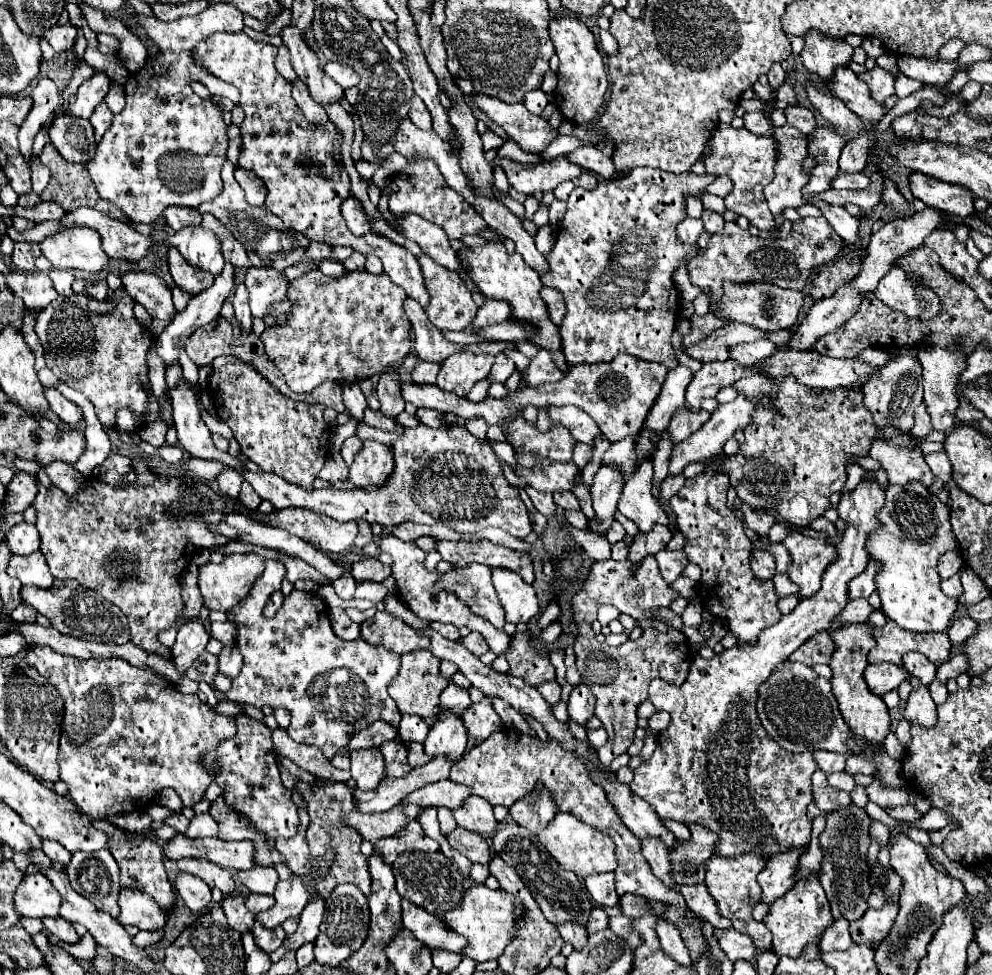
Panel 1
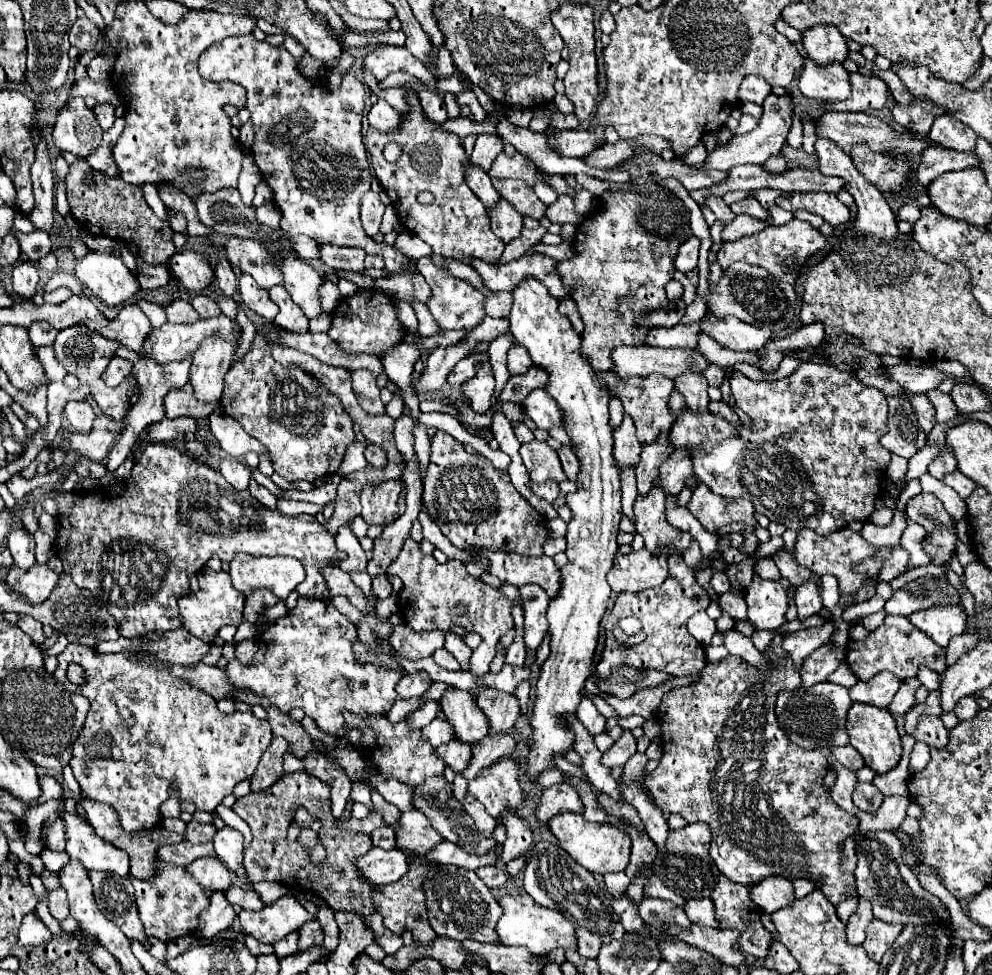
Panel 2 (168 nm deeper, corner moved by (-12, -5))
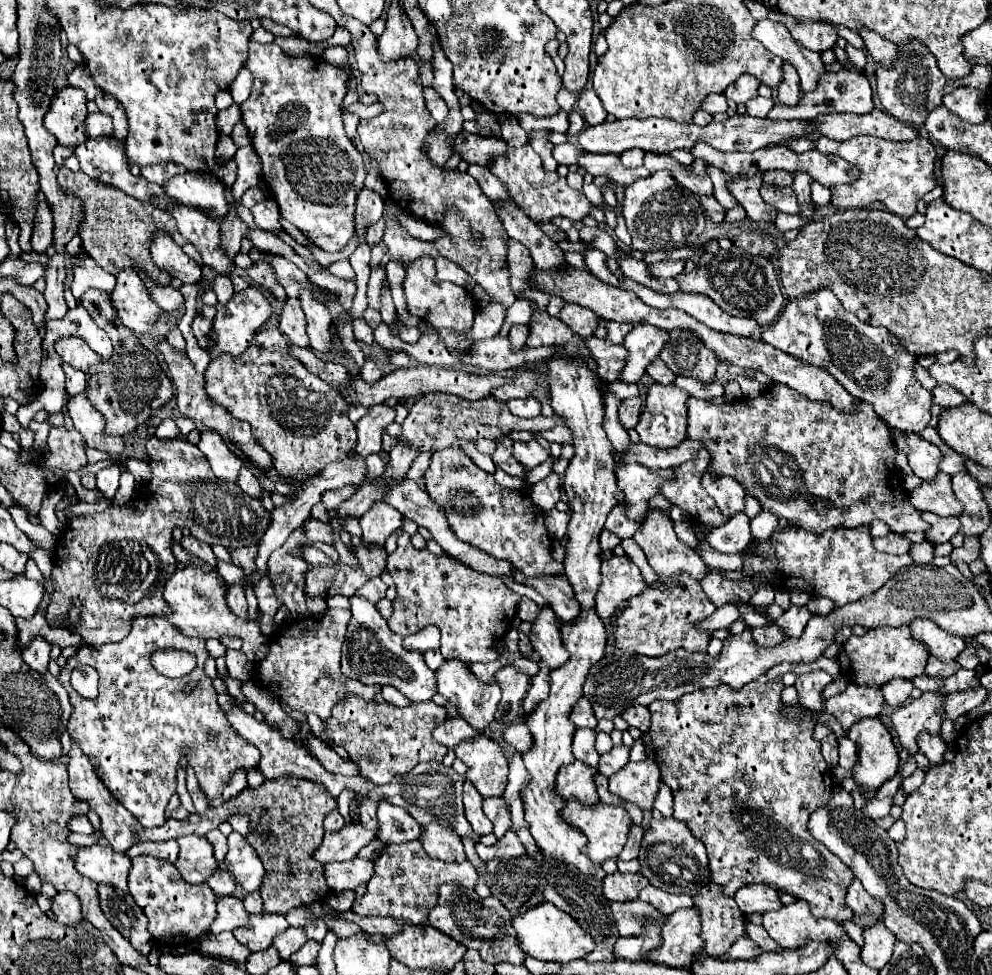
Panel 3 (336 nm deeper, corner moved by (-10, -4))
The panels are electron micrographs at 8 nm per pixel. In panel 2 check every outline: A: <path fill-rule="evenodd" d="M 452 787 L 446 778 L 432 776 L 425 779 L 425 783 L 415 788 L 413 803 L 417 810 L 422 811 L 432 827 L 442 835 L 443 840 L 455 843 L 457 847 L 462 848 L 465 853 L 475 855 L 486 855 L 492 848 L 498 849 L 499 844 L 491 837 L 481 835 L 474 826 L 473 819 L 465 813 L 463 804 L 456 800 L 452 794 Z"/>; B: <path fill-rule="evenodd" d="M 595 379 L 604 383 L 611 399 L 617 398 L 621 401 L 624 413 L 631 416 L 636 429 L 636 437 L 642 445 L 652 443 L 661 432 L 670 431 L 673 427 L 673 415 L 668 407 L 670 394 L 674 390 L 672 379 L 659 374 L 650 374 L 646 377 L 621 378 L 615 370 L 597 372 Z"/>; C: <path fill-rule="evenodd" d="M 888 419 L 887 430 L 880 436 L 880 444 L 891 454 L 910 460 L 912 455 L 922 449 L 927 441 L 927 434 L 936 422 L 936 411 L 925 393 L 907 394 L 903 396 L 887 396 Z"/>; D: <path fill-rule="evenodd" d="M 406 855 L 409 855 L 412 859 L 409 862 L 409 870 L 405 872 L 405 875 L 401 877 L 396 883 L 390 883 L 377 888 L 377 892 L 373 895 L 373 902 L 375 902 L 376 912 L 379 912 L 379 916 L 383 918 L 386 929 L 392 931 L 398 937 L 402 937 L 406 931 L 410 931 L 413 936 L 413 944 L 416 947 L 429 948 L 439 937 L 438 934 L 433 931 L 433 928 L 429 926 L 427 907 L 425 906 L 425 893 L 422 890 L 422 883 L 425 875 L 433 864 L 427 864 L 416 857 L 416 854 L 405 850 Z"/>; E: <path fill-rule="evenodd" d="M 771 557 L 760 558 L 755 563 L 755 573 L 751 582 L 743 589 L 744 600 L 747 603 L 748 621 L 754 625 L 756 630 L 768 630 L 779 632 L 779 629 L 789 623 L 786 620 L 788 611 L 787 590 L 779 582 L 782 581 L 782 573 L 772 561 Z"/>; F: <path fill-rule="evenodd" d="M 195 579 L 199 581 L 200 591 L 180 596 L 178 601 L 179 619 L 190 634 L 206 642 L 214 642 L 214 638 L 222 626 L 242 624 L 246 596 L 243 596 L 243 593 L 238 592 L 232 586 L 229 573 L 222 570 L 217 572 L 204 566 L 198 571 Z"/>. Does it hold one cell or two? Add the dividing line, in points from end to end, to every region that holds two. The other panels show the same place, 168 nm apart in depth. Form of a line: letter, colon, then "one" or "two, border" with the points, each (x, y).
A: one
B: one
C: two, border (906, 395), (912, 405), (912, 411), (919, 423), (919, 427), (926, 434)
D: one
E: two, border (755, 572), (764, 579), (778, 582)
F: one

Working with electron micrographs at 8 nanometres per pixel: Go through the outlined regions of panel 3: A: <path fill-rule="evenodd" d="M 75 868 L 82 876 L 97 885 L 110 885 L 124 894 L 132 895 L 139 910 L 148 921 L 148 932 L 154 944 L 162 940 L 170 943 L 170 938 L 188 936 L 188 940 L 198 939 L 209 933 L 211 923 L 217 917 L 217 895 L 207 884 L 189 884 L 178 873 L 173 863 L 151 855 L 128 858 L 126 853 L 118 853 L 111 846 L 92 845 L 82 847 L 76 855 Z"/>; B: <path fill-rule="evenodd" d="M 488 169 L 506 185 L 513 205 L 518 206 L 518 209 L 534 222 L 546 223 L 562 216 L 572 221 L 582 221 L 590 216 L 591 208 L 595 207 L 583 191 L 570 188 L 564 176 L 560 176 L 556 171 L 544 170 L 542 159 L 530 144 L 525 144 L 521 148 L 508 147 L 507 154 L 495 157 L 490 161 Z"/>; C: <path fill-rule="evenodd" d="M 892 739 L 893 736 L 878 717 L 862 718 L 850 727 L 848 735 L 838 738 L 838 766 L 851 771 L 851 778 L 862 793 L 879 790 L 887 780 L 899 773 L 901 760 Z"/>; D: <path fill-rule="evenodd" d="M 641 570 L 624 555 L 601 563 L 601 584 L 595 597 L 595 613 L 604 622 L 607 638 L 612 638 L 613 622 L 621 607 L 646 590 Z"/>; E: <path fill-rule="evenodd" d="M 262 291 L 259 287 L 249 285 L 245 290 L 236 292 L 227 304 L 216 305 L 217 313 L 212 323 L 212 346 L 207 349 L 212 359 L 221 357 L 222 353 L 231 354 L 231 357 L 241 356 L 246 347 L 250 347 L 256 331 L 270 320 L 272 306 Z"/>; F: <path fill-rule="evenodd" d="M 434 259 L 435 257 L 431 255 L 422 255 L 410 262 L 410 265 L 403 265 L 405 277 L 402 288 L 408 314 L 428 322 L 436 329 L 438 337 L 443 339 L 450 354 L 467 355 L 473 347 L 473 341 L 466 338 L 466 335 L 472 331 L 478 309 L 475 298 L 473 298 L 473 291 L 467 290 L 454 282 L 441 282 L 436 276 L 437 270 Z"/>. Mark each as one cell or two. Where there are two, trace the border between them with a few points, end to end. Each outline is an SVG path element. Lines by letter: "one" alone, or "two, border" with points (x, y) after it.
A: two, border (131, 859), (131, 866), (127, 876), (129, 892)
B: one
C: two, border (846, 736), (856, 745), (857, 758), (851, 771)
D: one
E: one
F: one

